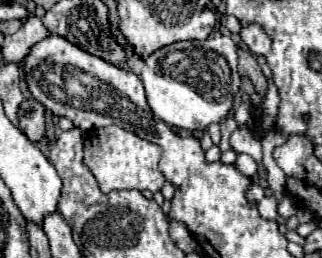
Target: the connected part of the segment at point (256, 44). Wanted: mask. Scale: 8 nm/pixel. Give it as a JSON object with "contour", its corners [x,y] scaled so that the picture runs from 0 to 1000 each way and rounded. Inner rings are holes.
{"contour":[[[776,97],[776,105],[752,112],[745,143],[752,143],[752,167],[776,190],[776,205],[789,205],[789,213],[839,205],[839,151],[820,128],[820,112],[807,112],[807,97]]]}

